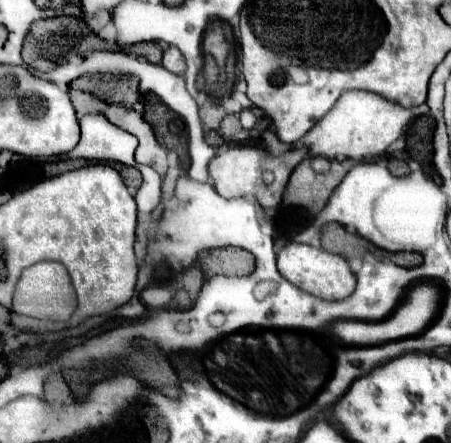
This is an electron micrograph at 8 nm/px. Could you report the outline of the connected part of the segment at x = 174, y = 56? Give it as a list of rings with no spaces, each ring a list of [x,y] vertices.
[[[168,46],[164,50],[164,58],[162,58],[162,66],[168,68],[174,74],[184,74],[186,70],[186,60],[182,56],[182,52],[176,46]]]

